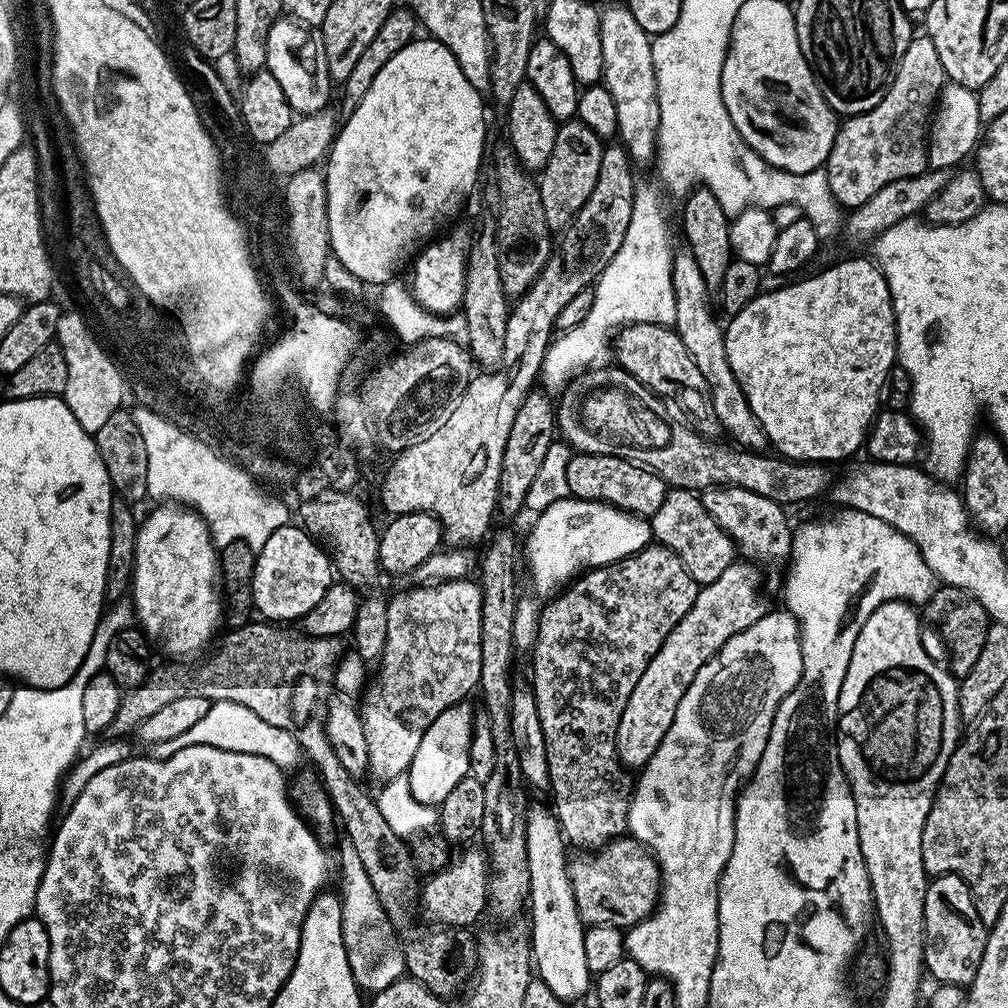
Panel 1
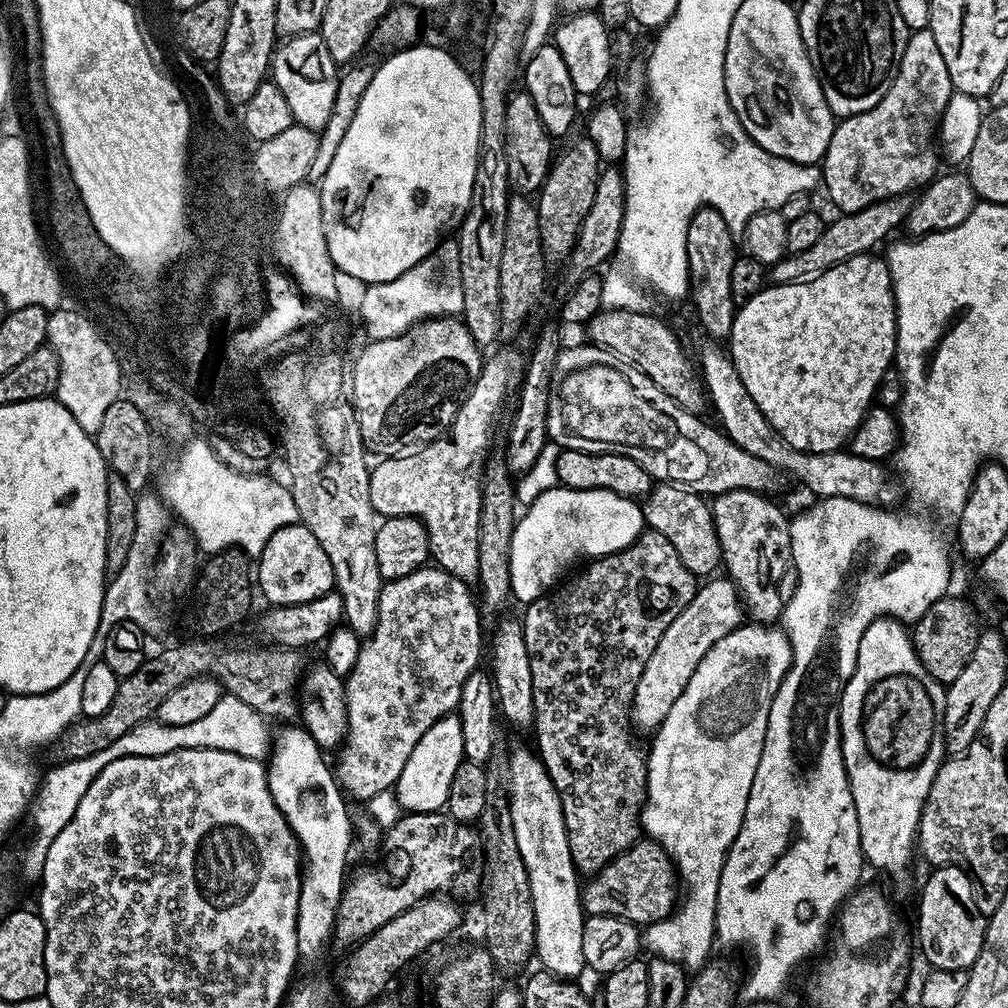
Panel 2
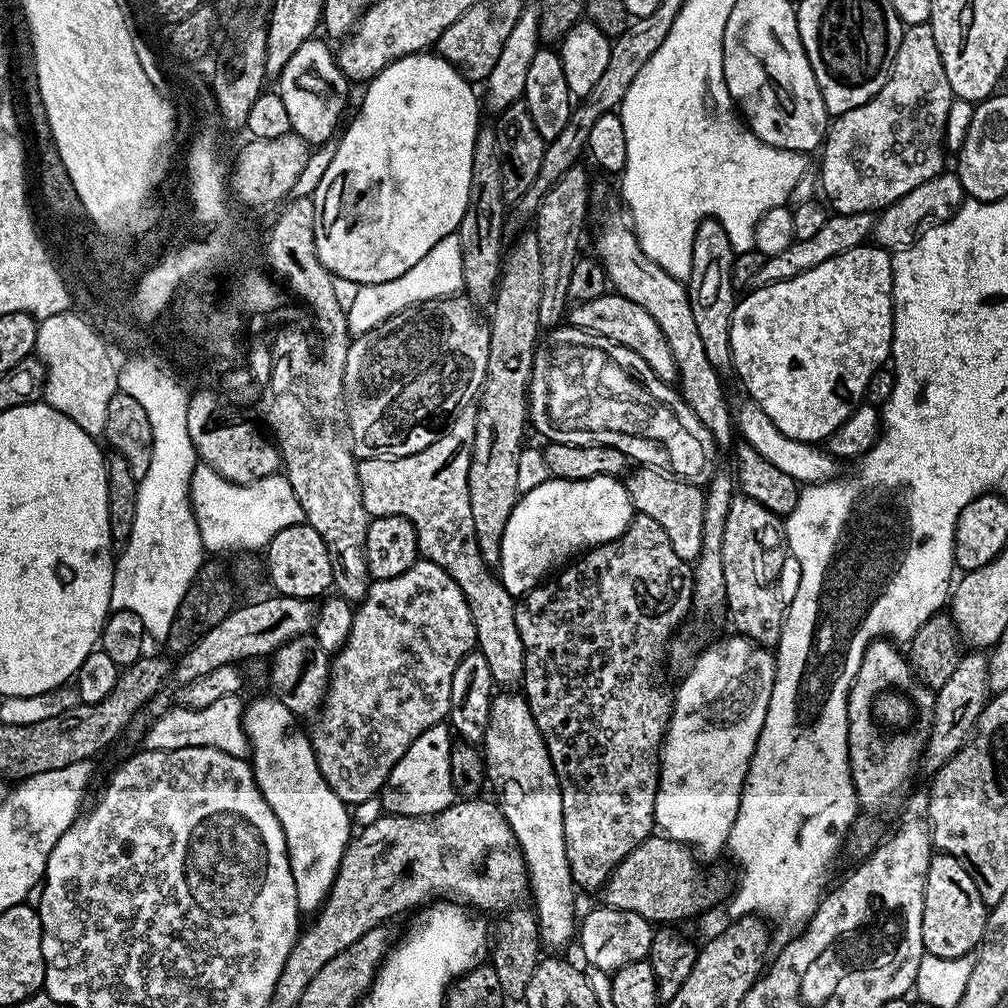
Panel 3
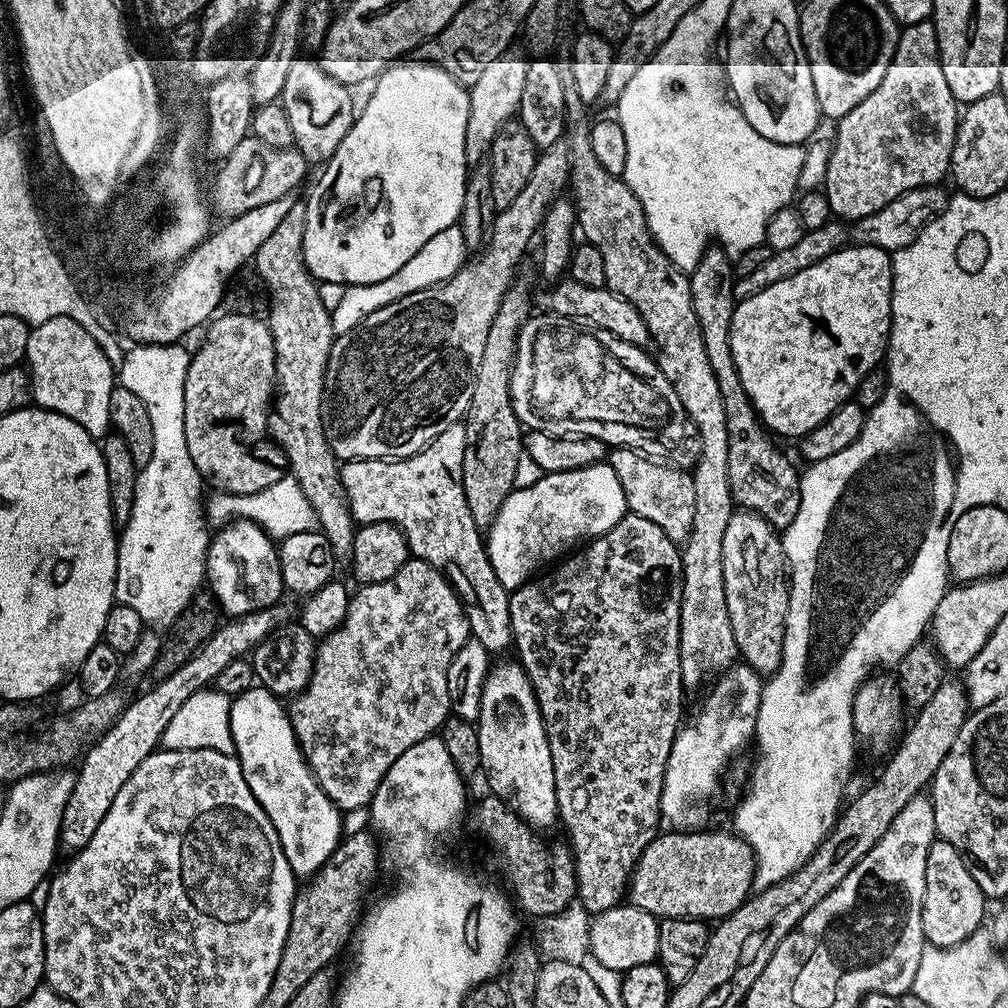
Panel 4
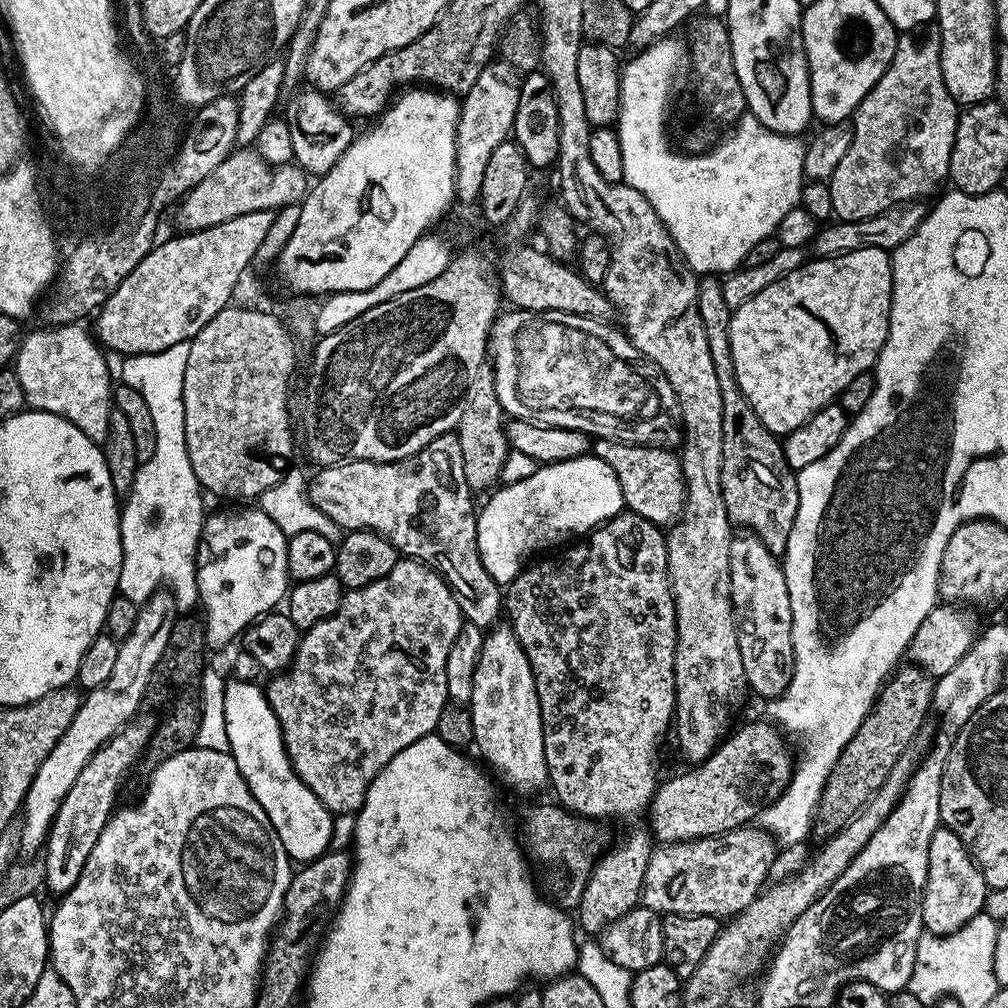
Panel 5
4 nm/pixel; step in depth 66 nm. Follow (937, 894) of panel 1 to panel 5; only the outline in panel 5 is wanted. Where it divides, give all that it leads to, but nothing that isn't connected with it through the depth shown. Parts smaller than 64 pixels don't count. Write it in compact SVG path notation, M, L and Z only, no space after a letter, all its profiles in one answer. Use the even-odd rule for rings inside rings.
M937 828L934 838L930 838L924 900L920 903L920 916L924 919L925 929L936 936L950 935L966 926L975 915L983 913L989 896L988 883L966 850L962 838L949 828Z

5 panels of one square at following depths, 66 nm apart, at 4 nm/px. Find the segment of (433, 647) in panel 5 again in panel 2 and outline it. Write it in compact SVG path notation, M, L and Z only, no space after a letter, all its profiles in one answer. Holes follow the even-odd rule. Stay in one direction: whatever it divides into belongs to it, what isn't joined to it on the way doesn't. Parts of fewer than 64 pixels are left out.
M439 566L419 568L381 587L376 628L361 643L358 662L354 662L354 670L342 684L348 734L339 749L340 761L334 764L334 775L349 797L372 800L387 788L395 789L402 766L406 766L406 758L410 758L422 734L434 722L444 720L447 712L457 711L462 686L479 665L480 620L482 612L473 589Z

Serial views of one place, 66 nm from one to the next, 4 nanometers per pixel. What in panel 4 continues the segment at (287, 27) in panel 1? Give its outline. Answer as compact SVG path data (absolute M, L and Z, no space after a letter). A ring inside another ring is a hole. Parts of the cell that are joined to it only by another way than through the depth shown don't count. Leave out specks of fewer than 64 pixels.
M297 58L286 74L286 86L282 103L290 118L292 143L310 162L327 162L336 155L342 138L352 129L352 121L358 112L352 109L352 96L345 85L334 82L326 70L312 58Z

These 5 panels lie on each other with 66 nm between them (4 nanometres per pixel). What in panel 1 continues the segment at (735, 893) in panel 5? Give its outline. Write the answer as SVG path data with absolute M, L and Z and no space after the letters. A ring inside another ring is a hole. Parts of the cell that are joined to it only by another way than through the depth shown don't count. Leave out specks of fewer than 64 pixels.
M625 834L595 850L580 850L568 862L578 914L585 925L609 924L621 930L642 922L660 903L660 863L644 845Z

